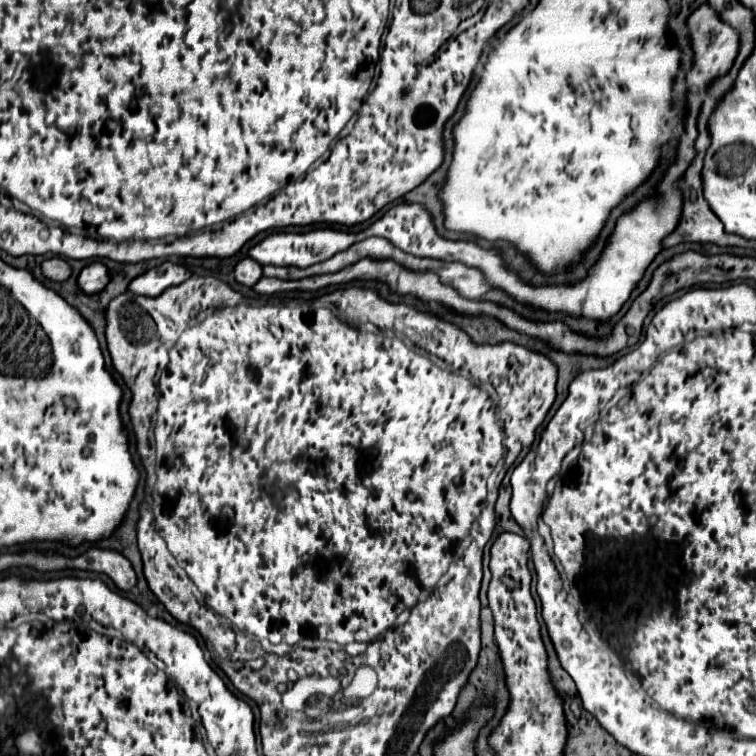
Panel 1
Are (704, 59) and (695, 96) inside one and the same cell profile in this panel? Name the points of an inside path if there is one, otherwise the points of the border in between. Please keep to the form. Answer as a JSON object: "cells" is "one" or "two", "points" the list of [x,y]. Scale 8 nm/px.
{"cells":"one","points":[[698,94]]}

